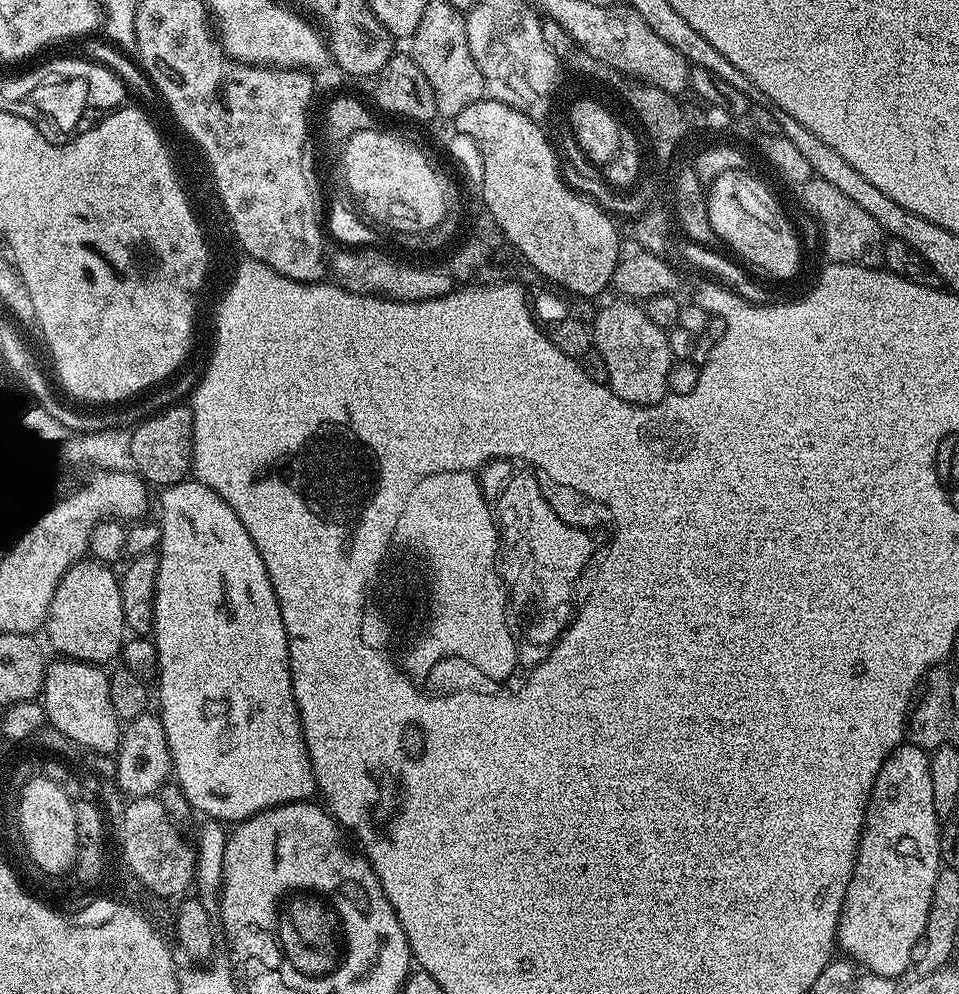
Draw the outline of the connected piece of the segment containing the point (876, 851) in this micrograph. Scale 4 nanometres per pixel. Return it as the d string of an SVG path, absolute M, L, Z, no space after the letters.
M904 742L895 748L884 759L884 765L878 770L878 778L872 787L872 797L868 800L868 809L864 815L864 829L860 835L860 851L856 853L856 865L854 874L850 878L850 886L844 895L844 905L840 911L840 925L836 931L836 942L841 952L847 959L860 964L861 969L867 970L874 975L884 975L900 978L912 967L912 951L918 942L918 938L924 936L926 930L926 918L930 914L930 894L934 894L934 878L940 873L942 861L940 859L940 834L942 831L941 817L934 810L934 786L930 783L930 756L925 749L915 748L913 744Z

